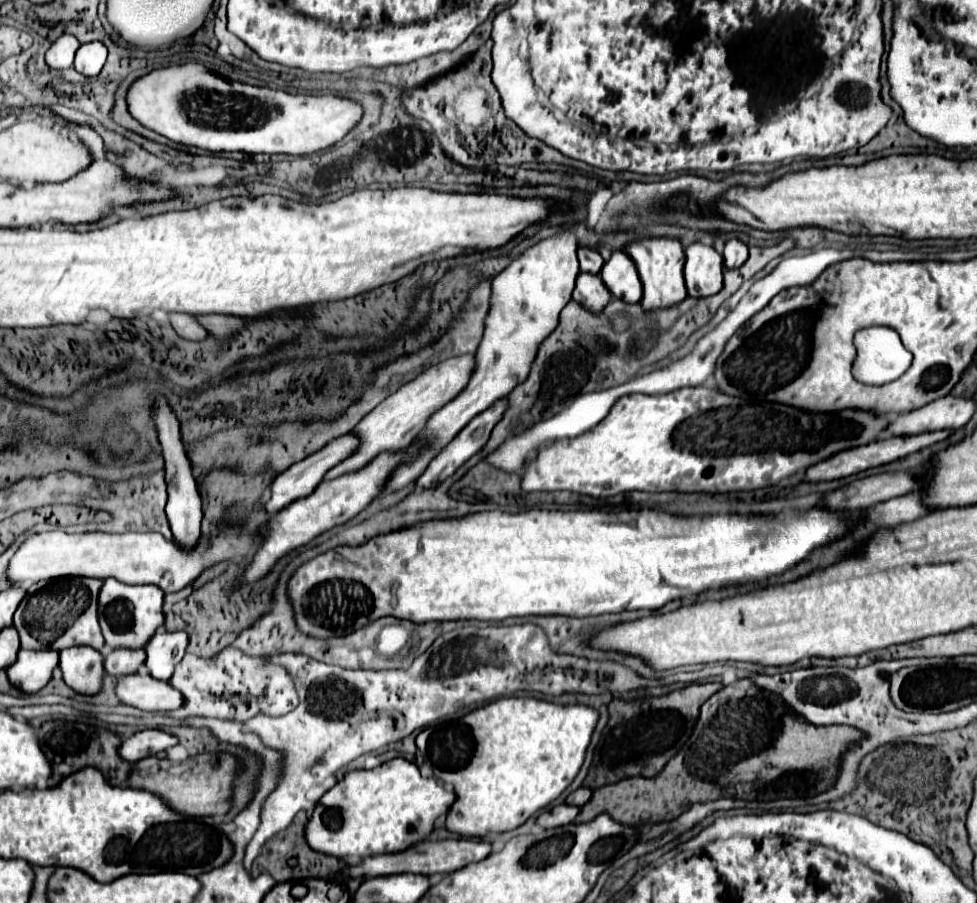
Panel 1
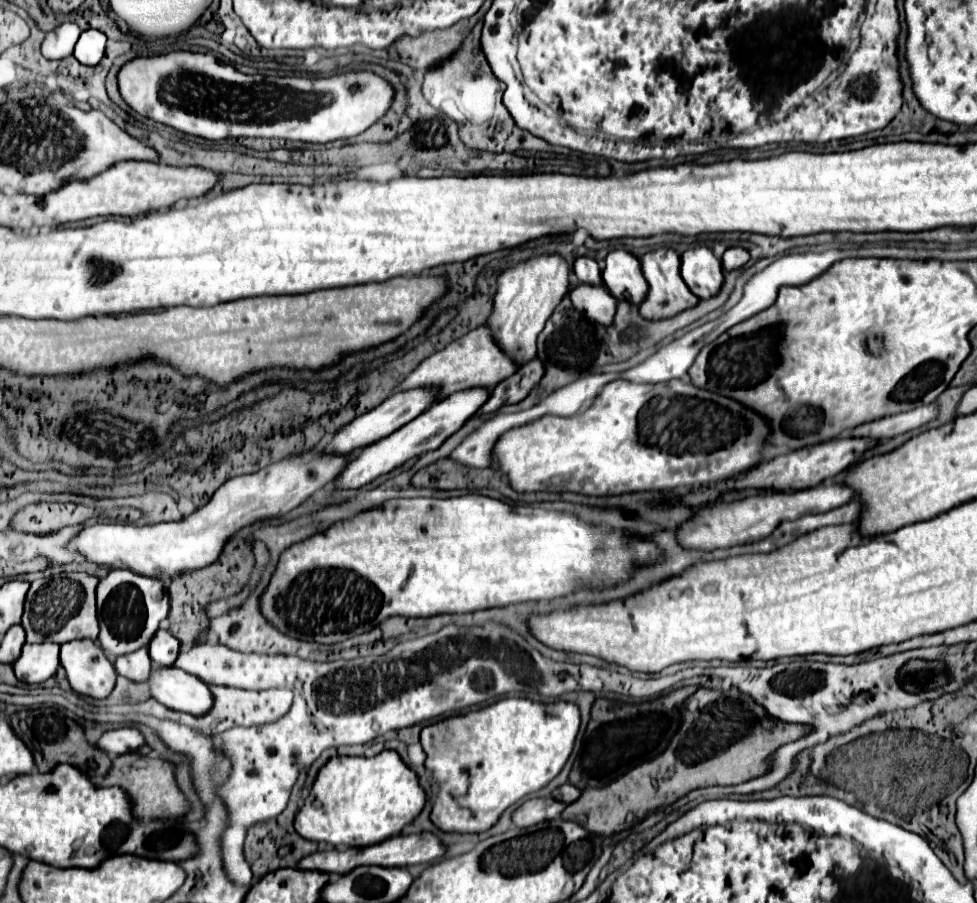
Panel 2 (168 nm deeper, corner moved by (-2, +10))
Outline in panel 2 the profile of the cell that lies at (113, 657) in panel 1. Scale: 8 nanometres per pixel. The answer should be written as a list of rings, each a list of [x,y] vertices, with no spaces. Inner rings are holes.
[[[140,648],[132,654],[120,656],[114,664],[116,672],[132,682],[146,682],[150,676],[150,656],[146,648]]]

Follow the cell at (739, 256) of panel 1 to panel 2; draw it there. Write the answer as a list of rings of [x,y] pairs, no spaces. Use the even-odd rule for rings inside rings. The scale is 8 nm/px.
[[[728,248],[728,250],[724,252],[722,266],[724,266],[724,270],[726,270],[726,272],[732,272],[732,270],[742,268],[748,260],[750,260],[748,250],[744,250],[744,248]]]

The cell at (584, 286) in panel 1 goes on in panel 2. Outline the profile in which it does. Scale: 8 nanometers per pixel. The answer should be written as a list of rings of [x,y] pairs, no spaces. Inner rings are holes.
[[[578,284],[568,296],[574,308],[584,312],[590,320],[602,326],[612,326],[616,314],[616,298],[608,292],[606,286]]]

